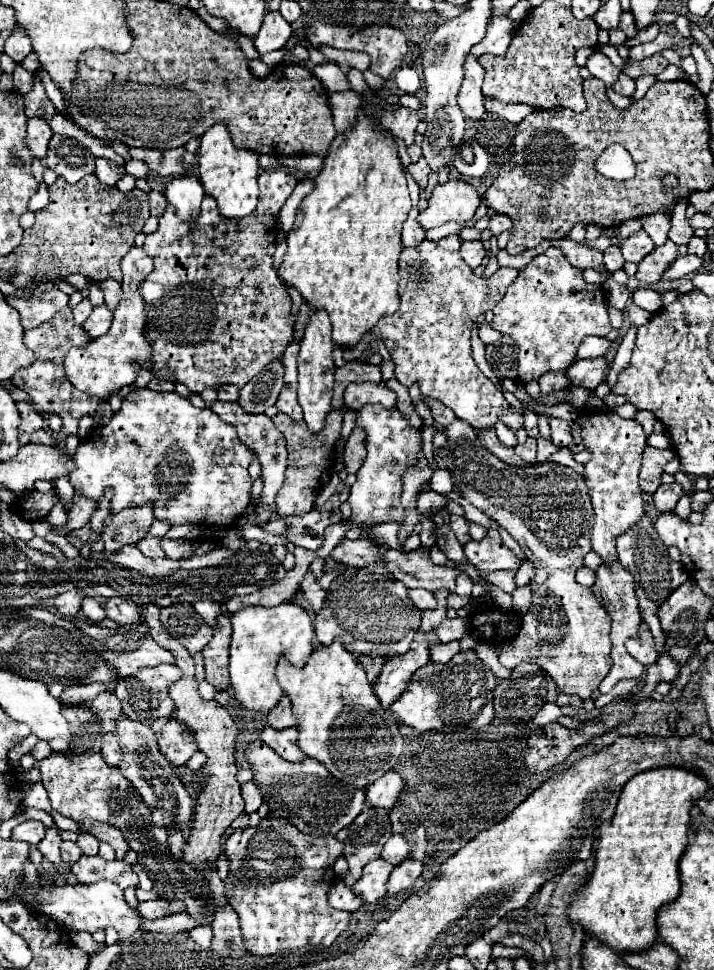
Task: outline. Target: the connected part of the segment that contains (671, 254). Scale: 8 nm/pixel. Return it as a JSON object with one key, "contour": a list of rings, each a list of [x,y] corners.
{"contour":[[[667,240],[663,246],[655,248],[651,254],[647,254],[645,260],[639,262],[635,278],[643,284],[655,284],[661,280],[663,272],[673,264],[675,258],[677,258],[677,246],[671,240]]]}

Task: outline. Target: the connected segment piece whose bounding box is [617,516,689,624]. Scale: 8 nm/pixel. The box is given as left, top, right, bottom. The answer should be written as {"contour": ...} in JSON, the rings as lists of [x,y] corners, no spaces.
{"contour":[[[643,516],[637,526],[631,526],[625,534],[617,538],[617,558],[635,578],[635,592],[639,598],[639,610],[647,624],[659,622],[657,608],[665,602],[665,598],[677,590],[683,582],[689,580],[687,570],[681,562],[675,562],[667,554],[667,546],[657,538],[653,522],[649,516]]]}

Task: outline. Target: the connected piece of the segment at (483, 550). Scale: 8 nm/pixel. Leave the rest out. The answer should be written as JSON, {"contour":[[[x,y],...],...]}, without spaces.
{"contour":[[[491,520],[491,530],[488,530],[487,536],[481,542],[469,540],[467,546],[463,544],[465,560],[467,564],[477,568],[477,574],[485,580],[489,572],[495,570],[517,570],[519,562],[515,554],[503,544],[498,532],[497,522]]]}

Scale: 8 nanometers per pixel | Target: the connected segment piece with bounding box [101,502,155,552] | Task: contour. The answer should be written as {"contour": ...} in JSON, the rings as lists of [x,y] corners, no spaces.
{"contour":[[[153,502],[143,506],[131,506],[115,514],[113,524],[103,532],[103,542],[107,552],[115,552],[125,544],[137,544],[149,532],[153,518]]]}

